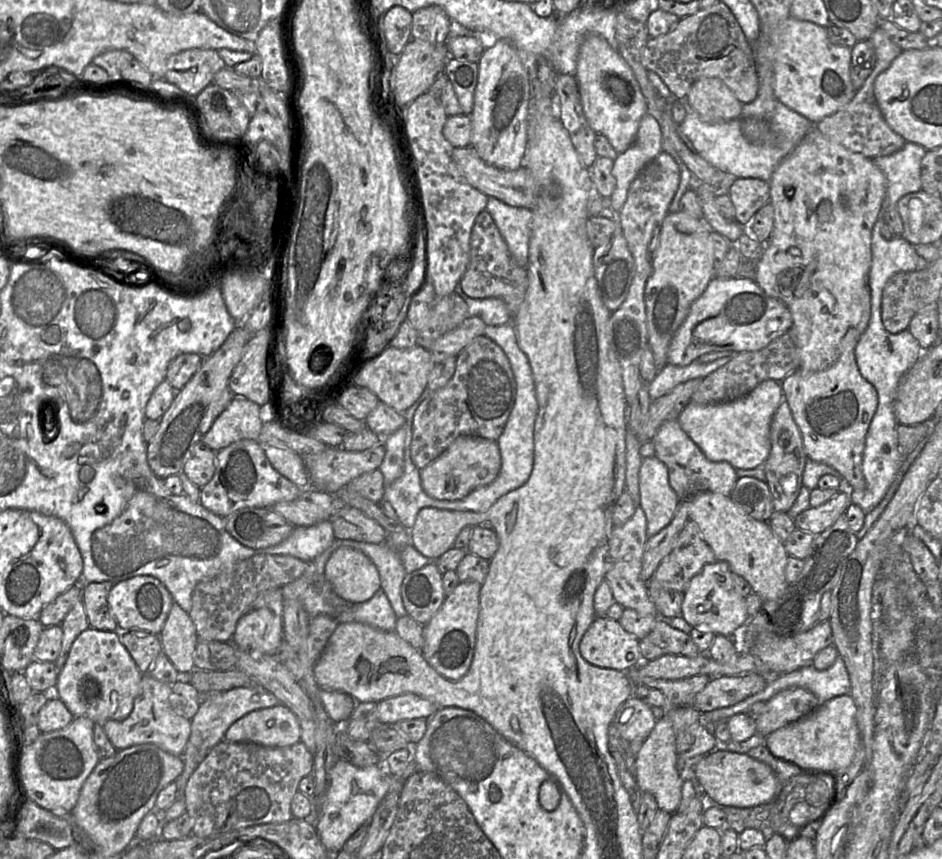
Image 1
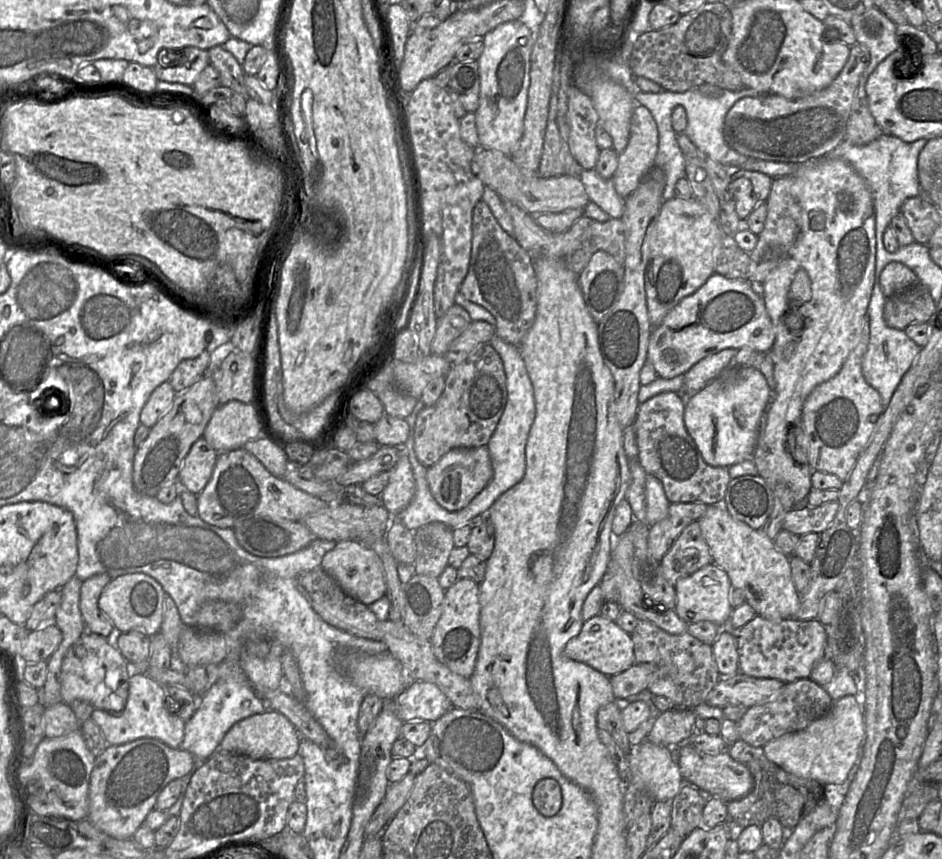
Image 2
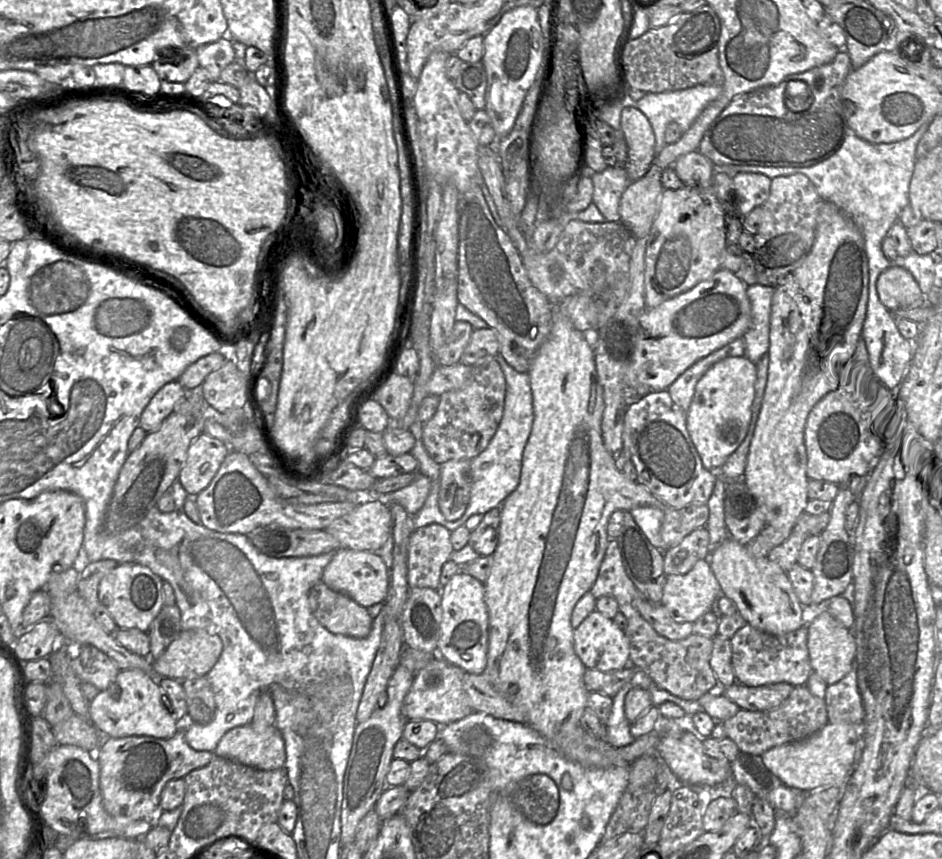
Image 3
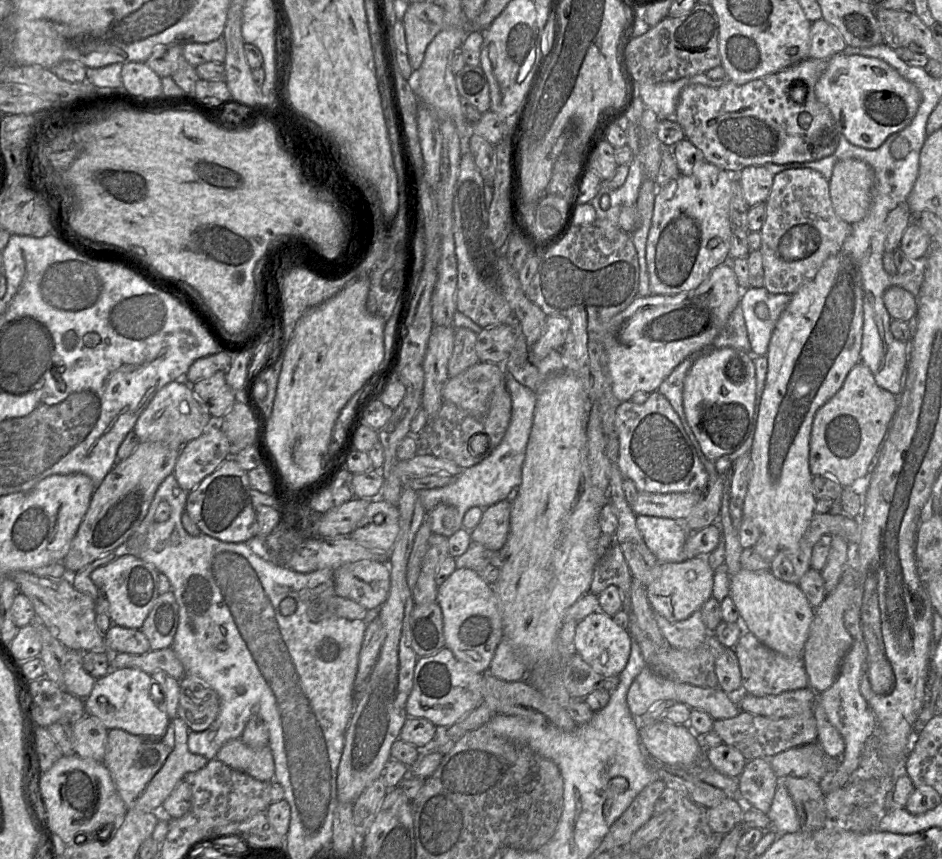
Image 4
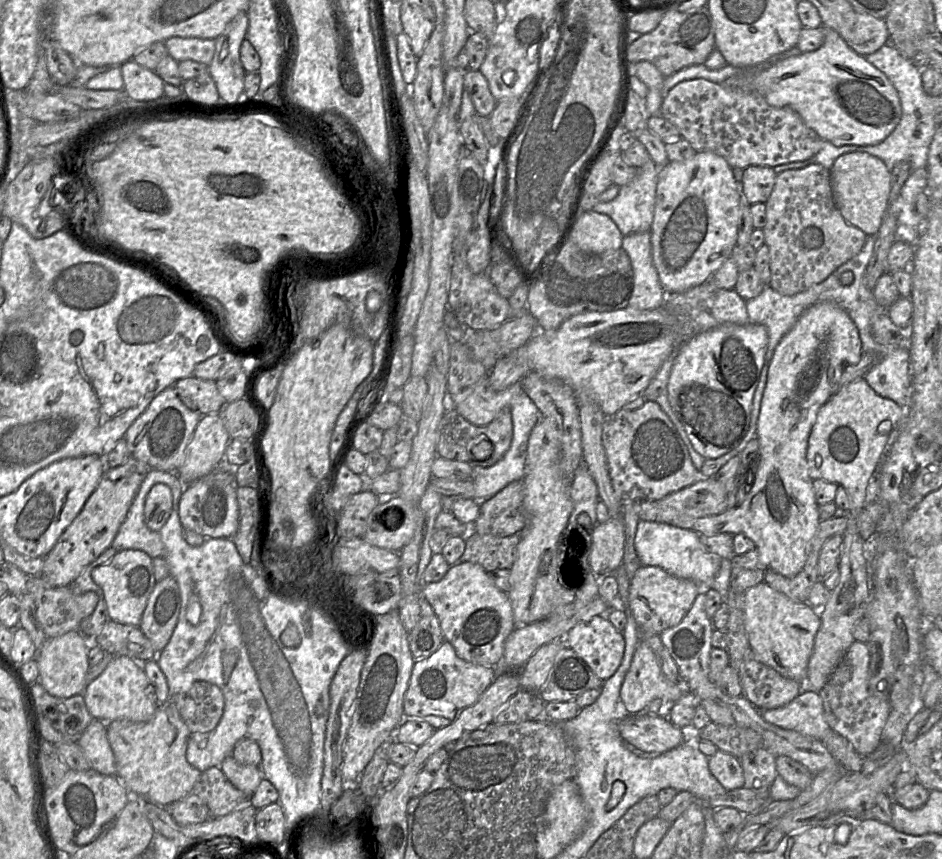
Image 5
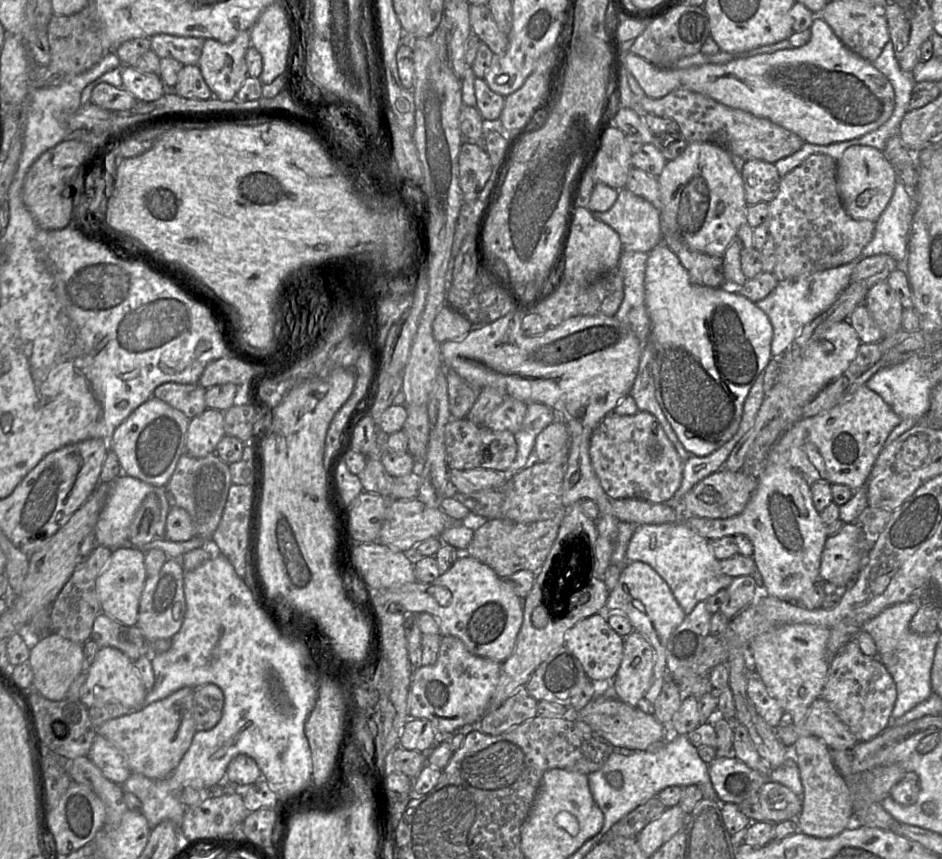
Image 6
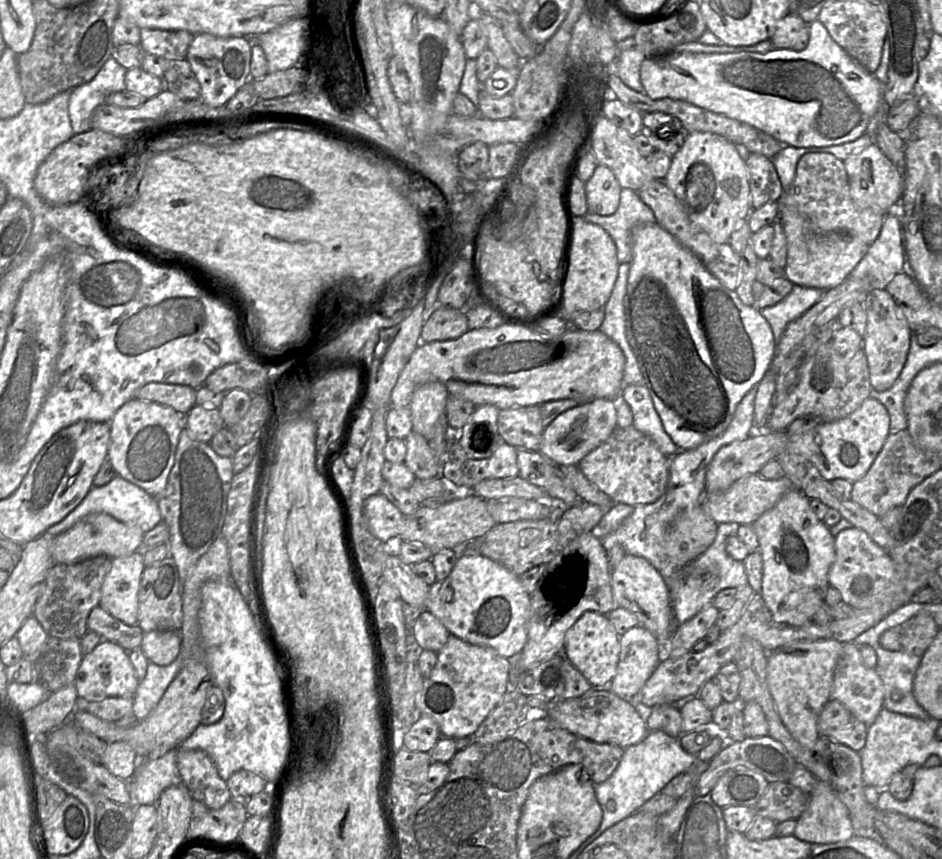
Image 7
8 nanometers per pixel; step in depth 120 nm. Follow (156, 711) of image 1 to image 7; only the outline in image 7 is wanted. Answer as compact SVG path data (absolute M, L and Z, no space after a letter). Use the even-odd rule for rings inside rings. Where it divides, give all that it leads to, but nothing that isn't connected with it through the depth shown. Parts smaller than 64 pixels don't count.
M102 639L90 653L82 657L73 682L78 697L87 701L101 701L107 697L134 697L139 680L128 653L118 644Z

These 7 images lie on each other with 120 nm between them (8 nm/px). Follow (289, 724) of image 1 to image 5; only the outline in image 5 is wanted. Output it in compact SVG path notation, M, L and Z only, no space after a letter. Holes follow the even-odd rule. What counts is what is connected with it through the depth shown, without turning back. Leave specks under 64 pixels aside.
M232 755L224 759L220 768L229 782L248 797L251 797L264 778L260 766L240 764Z

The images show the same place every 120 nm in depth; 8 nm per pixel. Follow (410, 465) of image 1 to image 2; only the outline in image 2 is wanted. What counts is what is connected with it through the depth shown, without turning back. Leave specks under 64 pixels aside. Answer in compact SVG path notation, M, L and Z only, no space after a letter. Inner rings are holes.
M418 399L412 413L406 418L409 425L409 437L405 442L405 449L407 450L413 469L416 491L410 504L397 517L412 532L425 524L434 522L434 518L436 517L444 517L448 521L463 519L463 517L452 516L457 514L455 512L446 512L448 510L437 503L427 481L428 468L421 464L416 456L414 449L414 428L417 415L424 407L423 402Z

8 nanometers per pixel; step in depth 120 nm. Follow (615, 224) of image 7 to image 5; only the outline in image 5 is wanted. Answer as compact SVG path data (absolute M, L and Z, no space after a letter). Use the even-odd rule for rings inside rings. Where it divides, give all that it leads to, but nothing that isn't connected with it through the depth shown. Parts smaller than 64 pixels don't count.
M651 159L637 168L634 179L621 186L612 201L598 201L592 210L609 216L623 236L650 232L654 218L658 171Z

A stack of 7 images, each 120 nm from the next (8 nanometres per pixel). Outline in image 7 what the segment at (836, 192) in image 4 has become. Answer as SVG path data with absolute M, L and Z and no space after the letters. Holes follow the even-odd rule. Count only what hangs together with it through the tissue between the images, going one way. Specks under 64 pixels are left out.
M872 142L861 151L851 154L844 160L844 166L851 198L858 207L886 213L900 201L903 191L902 169L893 164L875 143Z

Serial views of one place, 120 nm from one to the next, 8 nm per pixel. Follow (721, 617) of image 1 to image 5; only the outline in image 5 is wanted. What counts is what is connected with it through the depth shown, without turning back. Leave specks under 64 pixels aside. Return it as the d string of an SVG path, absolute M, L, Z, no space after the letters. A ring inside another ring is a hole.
M642 565L630 579L628 608L641 631L660 634L680 623L698 594L700 587L695 582L673 576L658 566Z

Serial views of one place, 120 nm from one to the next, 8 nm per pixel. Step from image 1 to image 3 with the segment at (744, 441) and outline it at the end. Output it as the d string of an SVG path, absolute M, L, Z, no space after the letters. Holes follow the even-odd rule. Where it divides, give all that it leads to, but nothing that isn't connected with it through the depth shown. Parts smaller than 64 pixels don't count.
M727 357L712 365L697 382L686 412L690 438L704 467L715 472L738 448L749 430L755 397L756 366L746 357Z

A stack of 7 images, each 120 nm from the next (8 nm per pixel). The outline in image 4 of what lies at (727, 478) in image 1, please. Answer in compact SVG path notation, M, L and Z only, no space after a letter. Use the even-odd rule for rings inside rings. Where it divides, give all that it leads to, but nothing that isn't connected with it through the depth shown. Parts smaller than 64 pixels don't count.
M659 392L649 394L643 404L630 400L616 410L615 429L619 441L617 464L623 478L631 479L639 493L666 494L703 492L708 474L689 440L678 414Z

